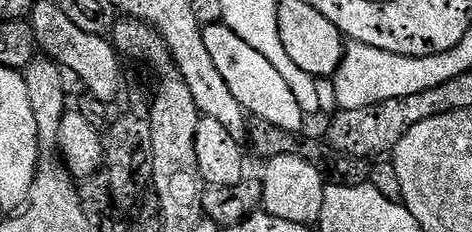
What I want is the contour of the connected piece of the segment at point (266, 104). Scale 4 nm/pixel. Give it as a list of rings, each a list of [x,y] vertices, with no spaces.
[[[220,22],[206,25],[203,37],[209,55],[213,57],[213,66],[217,66],[221,78],[225,78],[225,86],[233,90],[233,98],[241,102],[244,110],[255,120],[269,122],[288,134],[299,134],[305,114],[301,106],[297,106],[297,98],[293,98],[293,90],[289,90],[285,78],[277,74],[277,69],[263,55],[257,54],[257,50],[253,50],[253,46],[245,42],[245,38],[237,38],[237,34],[228,24]]]

